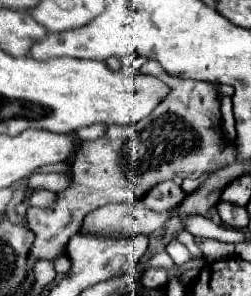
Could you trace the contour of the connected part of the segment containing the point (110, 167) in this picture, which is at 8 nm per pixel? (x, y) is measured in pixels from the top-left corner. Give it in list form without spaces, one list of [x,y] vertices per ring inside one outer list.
[[[157,60],[145,62],[141,70],[161,78],[171,88],[171,94],[135,126],[107,126],[103,138],[79,144],[73,156],[73,182],[67,192],[59,192],[51,208],[27,210],[27,226],[35,232],[31,246],[35,260],[61,256],[67,240],[79,232],[83,218],[105,204],[139,202],[159,182],[215,172],[215,158],[223,154],[227,144],[217,84],[171,76],[163,72]]]

